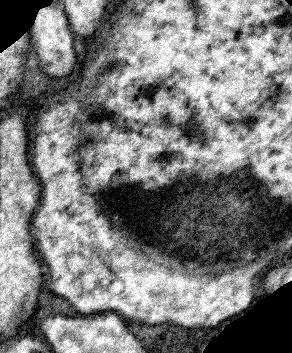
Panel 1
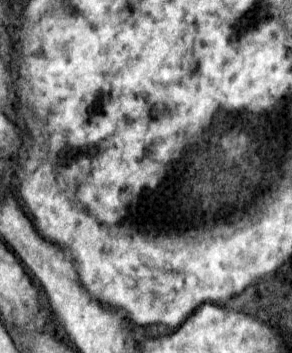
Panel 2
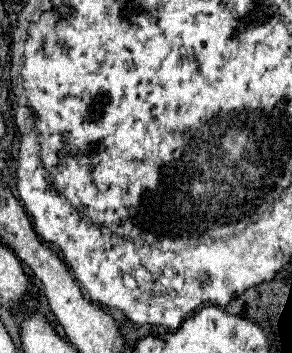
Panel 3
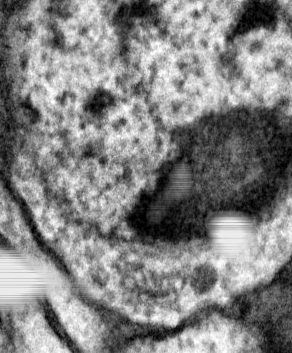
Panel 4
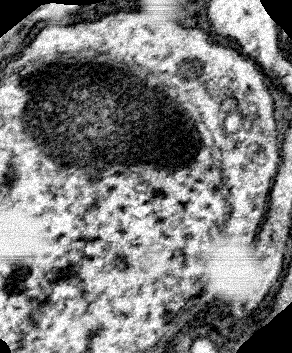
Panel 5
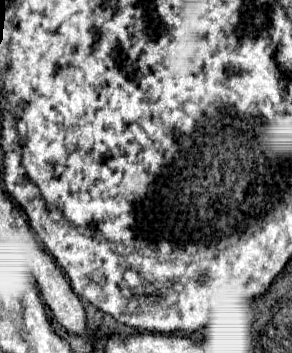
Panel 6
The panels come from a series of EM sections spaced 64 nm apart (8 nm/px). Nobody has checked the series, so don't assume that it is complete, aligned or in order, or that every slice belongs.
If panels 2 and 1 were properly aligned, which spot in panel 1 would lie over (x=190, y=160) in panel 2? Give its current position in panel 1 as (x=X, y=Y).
(x=191, y=191)

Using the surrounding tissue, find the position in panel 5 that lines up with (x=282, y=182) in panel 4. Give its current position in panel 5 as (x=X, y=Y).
(x=66, y=67)

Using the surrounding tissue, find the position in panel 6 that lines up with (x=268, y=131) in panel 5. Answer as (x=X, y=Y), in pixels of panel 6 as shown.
(x=106, y=300)

